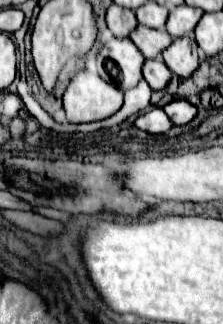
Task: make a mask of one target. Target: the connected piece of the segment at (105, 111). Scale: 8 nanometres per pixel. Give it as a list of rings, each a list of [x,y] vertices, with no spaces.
[[[80,70],[64,92],[66,118],[72,124],[110,118],[122,106],[122,92],[108,86],[100,76]]]

